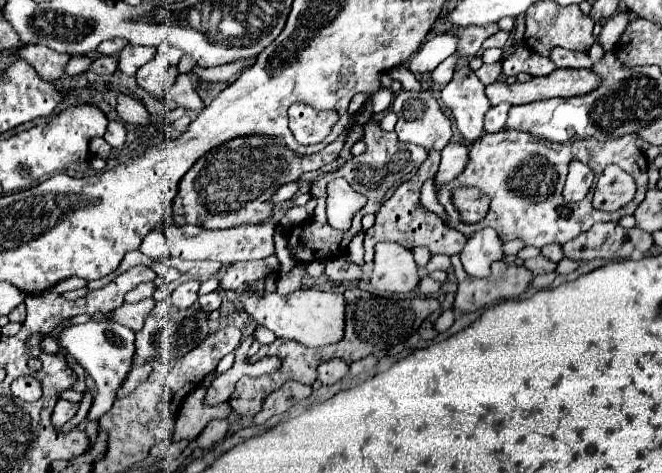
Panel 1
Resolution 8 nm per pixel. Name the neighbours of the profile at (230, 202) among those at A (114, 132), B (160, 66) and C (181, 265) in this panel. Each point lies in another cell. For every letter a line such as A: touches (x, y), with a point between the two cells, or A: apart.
A: apart
B: apart
C: apart

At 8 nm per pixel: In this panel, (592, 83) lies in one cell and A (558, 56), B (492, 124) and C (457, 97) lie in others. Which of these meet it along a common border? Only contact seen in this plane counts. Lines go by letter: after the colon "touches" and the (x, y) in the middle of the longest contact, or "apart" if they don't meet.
A: touches (574, 68)
B: touches (502, 101)
C: touches (487, 97)

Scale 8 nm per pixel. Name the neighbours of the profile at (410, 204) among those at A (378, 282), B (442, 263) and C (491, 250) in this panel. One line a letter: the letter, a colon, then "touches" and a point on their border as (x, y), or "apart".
A: touches (385, 241)
B: touches (441, 254)
C: touches (464, 246)

